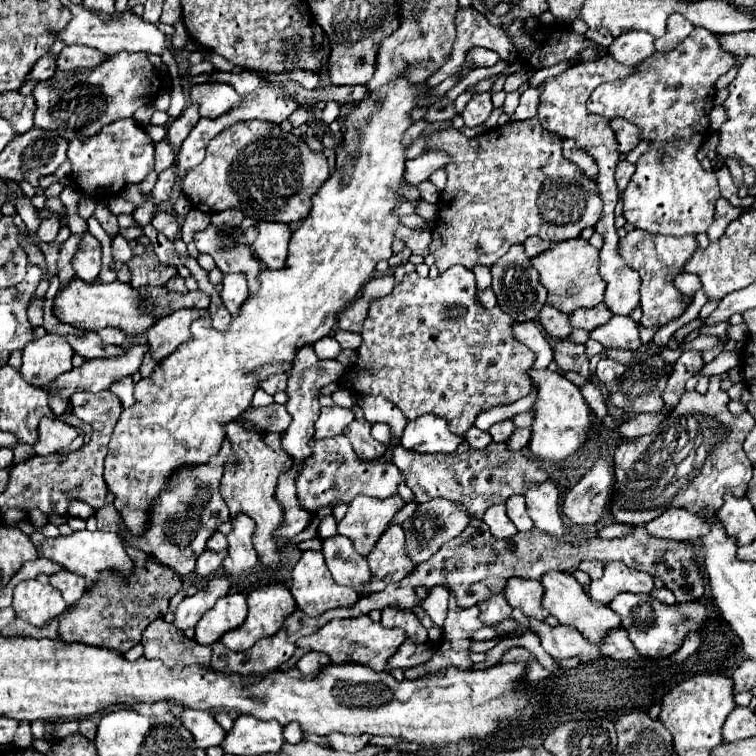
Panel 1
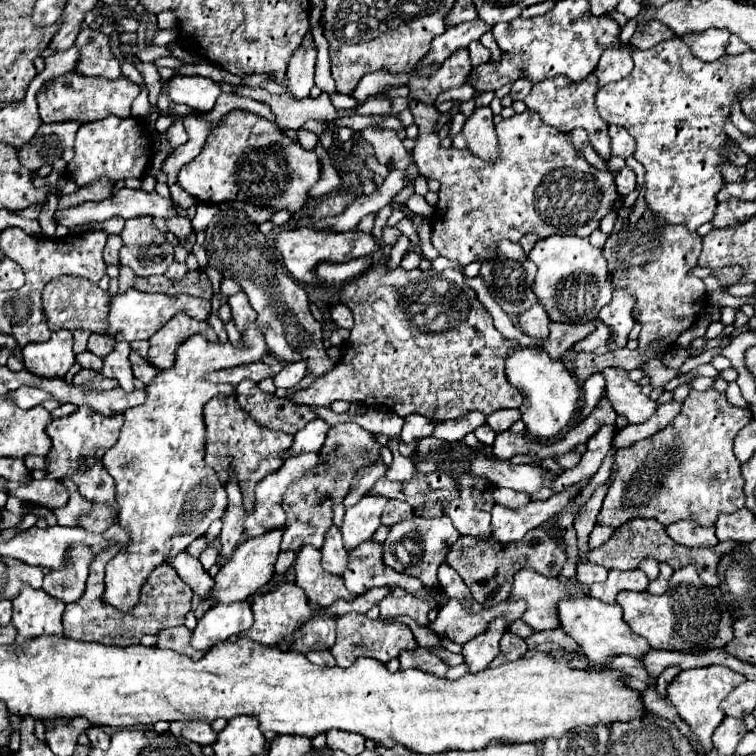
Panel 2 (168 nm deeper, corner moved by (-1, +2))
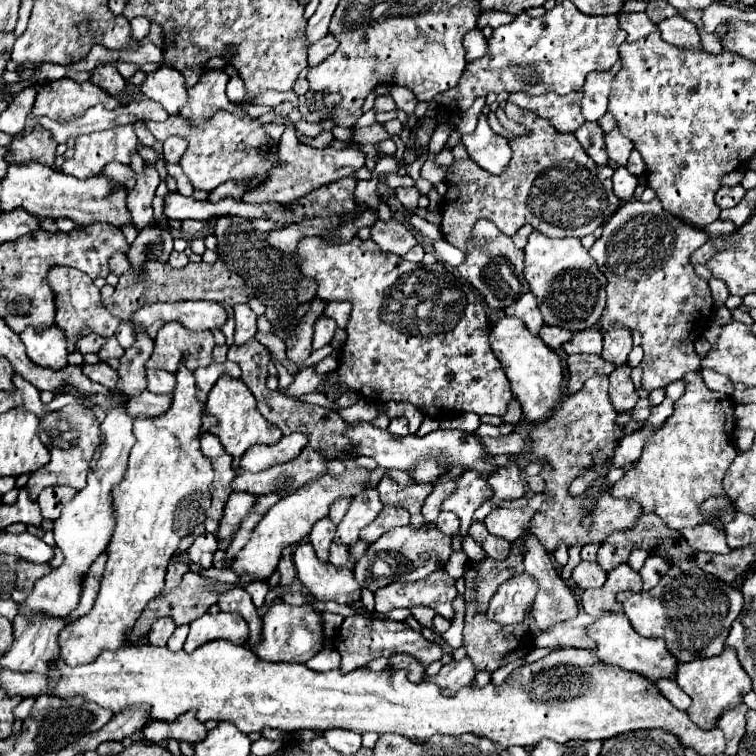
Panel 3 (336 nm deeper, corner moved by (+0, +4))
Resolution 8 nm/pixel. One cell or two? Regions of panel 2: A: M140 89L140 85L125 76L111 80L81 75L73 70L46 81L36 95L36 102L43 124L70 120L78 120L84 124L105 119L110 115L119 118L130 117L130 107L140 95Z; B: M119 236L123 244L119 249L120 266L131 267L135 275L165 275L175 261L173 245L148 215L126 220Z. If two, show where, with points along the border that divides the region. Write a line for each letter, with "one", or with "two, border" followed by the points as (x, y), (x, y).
A: one
B: one

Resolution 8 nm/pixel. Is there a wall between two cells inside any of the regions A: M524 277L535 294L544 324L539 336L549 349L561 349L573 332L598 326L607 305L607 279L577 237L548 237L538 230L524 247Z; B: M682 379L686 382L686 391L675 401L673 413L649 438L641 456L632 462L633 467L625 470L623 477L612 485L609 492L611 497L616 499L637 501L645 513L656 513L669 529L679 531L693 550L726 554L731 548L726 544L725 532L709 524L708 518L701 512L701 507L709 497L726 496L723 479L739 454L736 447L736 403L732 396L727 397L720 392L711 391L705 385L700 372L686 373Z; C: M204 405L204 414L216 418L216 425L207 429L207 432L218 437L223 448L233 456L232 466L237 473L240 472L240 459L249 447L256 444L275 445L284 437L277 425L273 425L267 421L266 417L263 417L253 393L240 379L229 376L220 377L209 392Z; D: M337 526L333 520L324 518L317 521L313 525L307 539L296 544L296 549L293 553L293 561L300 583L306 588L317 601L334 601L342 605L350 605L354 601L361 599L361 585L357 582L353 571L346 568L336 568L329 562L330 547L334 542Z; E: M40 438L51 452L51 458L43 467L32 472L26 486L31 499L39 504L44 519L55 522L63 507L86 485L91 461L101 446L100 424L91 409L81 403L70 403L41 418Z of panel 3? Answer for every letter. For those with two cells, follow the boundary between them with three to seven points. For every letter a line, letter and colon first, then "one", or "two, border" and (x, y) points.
A: two, border (544, 324), (561, 326), (572, 332)
B: two, border (707, 522), (698, 526), (685, 527), (680, 532)
C: one
D: two, border (306, 539), (314, 549), (316, 556), (320, 560), (328, 562)
E: two, border (77, 491), (68, 485), (47, 485), (40, 491), (36, 500)

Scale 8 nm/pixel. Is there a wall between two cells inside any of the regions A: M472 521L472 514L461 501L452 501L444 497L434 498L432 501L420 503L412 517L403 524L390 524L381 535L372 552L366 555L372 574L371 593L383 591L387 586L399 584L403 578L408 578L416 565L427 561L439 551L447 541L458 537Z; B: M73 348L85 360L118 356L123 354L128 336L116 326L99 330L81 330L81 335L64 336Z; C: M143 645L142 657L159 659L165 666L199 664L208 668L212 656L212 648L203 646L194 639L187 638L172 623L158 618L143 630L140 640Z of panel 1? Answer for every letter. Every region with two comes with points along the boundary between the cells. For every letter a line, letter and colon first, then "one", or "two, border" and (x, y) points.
A: two, border (402, 524), (405, 550), (415, 566)
B: two, border (98, 330), (98, 336), (105, 343), (121, 345), (123, 347)
C: one

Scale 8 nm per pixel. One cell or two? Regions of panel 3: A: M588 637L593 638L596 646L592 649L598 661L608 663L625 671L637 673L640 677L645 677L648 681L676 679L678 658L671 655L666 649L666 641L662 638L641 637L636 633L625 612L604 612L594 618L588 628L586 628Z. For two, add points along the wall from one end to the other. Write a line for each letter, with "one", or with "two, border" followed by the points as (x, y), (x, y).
A: one

